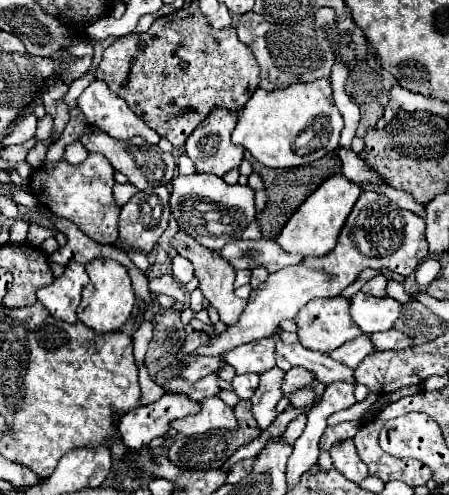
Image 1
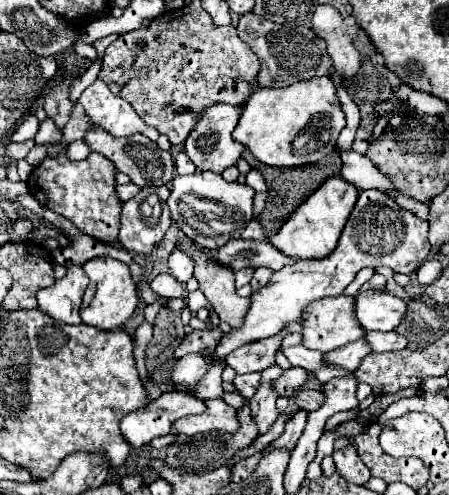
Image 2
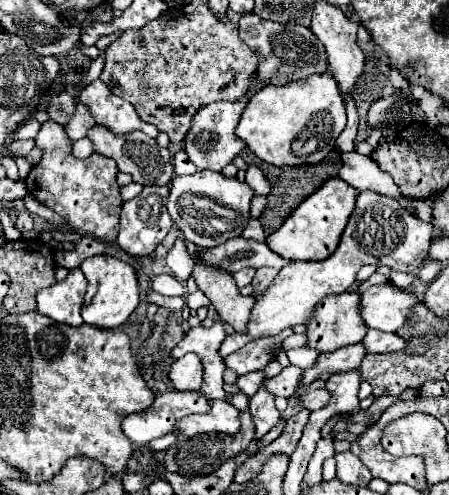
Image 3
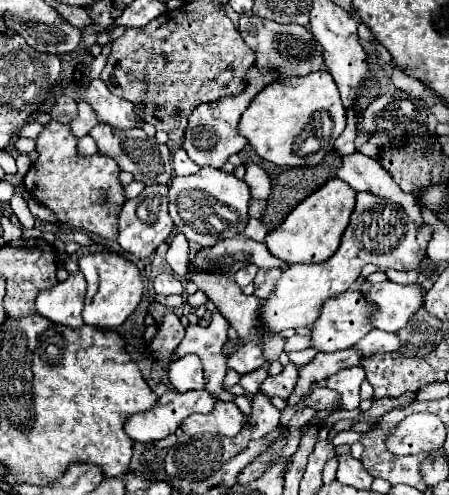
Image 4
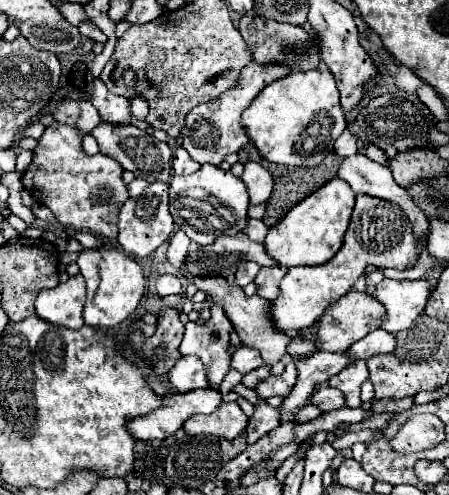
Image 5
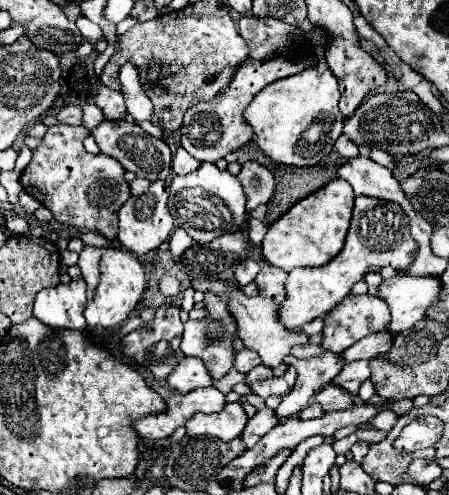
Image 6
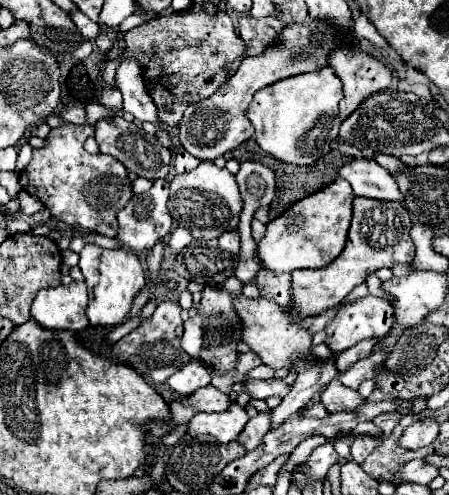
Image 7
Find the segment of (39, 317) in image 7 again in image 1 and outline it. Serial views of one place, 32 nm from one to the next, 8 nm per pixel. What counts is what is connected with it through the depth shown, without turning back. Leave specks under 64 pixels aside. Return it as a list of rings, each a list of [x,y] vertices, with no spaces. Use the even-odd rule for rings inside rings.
[[[70,262],[66,264],[66,272],[56,278],[50,286],[40,288],[38,302],[58,320],[64,320],[68,324],[76,324],[76,308],[82,300],[82,290],[88,284],[88,274],[84,270],[84,264]]]

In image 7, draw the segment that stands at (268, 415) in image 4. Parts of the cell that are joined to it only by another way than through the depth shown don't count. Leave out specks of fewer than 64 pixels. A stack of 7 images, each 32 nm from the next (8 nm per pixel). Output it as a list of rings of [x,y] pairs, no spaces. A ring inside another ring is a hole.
[[[258,414],[256,418],[250,418],[244,432],[240,432],[238,440],[244,446],[246,452],[252,452],[260,446],[260,440],[270,430],[270,414]]]

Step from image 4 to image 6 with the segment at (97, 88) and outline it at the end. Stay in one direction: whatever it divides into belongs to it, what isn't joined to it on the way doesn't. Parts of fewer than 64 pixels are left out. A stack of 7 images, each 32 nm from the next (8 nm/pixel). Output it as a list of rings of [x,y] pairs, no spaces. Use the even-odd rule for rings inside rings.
[[[100,84],[98,94],[96,94],[96,104],[104,110],[104,116],[108,120],[118,120],[118,118],[124,118],[124,114],[126,114],[124,98],[120,96],[120,92],[114,92],[102,84]]]

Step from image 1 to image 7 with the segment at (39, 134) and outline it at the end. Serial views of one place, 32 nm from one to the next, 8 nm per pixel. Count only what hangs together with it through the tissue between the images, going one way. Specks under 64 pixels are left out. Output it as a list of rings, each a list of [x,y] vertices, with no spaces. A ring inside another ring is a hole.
[[[62,124],[60,128],[52,128],[48,134],[48,144],[44,148],[38,148],[32,152],[30,164],[20,172],[20,184],[22,188],[44,202],[44,206],[64,224],[78,226],[86,232],[104,234],[114,238],[118,232],[116,214],[128,204],[132,198],[132,182],[128,180],[128,170],[124,164],[120,164],[116,158],[108,154],[88,154],[84,150],[84,140],[93,136],[94,128],[91,126],[76,126],[76,124]]]

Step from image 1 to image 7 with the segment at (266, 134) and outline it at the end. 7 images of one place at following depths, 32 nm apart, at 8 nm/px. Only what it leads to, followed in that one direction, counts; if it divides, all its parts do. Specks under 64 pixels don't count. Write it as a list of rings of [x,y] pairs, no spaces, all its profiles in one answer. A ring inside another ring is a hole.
[[[332,68],[284,78],[268,88],[262,88],[248,110],[254,126],[254,138],[264,152],[290,164],[312,164],[328,154],[338,136],[340,118],[338,102],[344,98],[342,82]]]

